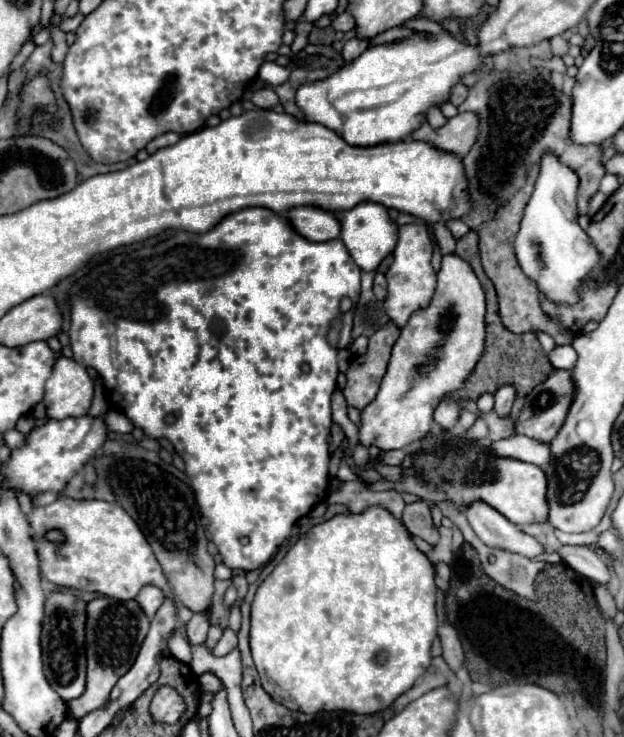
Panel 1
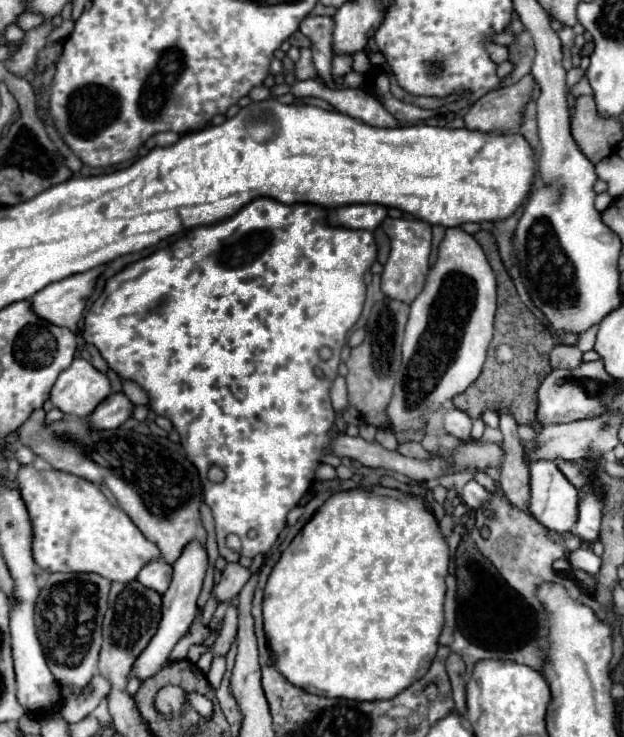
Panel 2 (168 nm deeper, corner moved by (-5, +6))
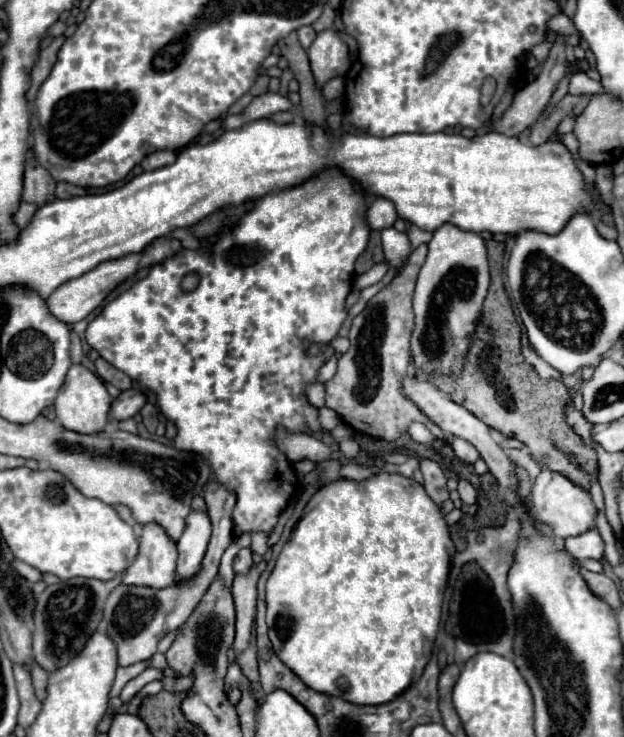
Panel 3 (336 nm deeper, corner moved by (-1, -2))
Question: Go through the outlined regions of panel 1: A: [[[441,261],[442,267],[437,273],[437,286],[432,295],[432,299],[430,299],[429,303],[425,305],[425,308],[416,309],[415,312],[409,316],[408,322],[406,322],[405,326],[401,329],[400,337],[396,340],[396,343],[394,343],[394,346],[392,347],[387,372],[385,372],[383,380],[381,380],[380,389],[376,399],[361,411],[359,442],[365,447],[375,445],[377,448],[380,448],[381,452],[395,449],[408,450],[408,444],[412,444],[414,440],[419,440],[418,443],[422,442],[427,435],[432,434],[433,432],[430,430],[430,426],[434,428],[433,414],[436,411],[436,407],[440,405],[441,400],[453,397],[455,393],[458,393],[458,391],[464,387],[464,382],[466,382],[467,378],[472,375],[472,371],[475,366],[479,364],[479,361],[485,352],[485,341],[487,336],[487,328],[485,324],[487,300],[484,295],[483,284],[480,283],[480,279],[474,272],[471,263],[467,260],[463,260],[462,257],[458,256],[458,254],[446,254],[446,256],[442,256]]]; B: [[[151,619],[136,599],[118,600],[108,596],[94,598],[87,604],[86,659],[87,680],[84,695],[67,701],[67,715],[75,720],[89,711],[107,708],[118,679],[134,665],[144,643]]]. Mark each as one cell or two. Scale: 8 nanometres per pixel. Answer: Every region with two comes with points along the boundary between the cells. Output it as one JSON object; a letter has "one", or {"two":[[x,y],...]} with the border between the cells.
{"A":"one","B":"one"}

